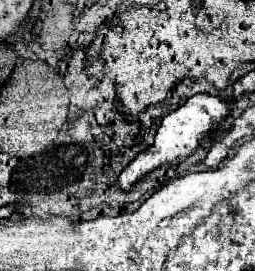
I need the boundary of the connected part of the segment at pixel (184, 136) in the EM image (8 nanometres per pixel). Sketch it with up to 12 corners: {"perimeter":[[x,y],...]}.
{"perimeter":[[197,93],[161,121],[155,145],[119,183],[129,191],[161,163],[189,157],[231,103]]}

